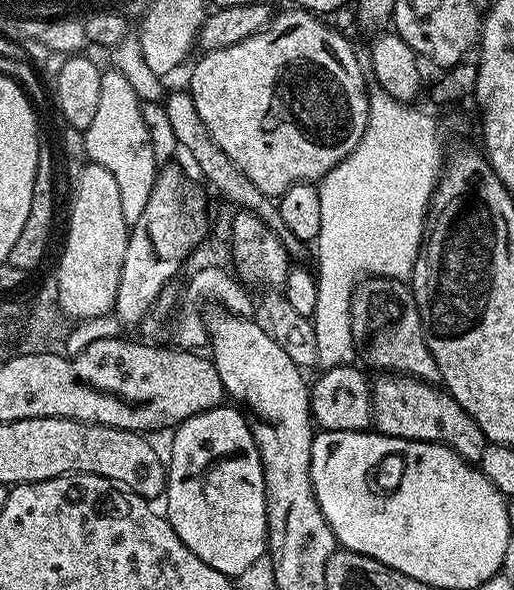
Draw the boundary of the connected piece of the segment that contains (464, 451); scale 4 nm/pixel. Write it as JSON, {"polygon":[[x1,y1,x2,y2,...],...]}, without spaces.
{"polygon":[[381,372,376,377,371,382,376,433,412,442,438,442,452,448,466,462,480,463,483,448,487,445,485,433,448,390,417,378,406,378,404,374]]}

